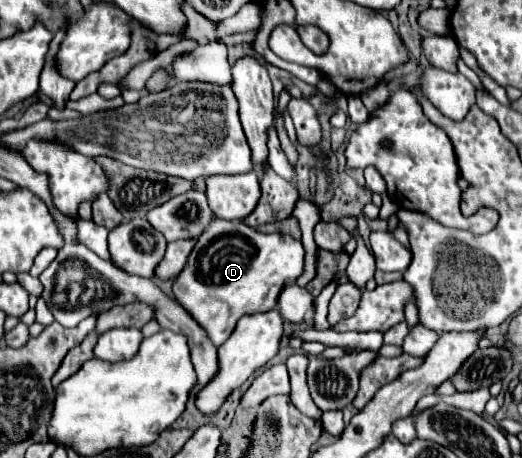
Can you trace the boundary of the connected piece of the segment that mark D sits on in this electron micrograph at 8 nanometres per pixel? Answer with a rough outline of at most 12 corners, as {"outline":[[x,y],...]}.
{"outline":[[213,220],[173,292],[221,346],[305,268],[289,234]]}

